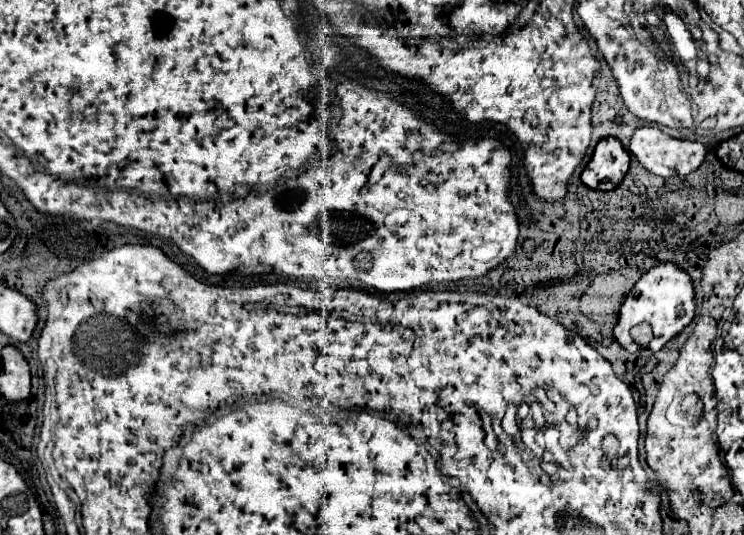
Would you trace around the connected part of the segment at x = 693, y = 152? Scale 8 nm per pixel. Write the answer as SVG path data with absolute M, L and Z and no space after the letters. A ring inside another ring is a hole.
M645 126L645 128L637 128L633 138L631 138L631 146L629 150L633 152L633 156L655 176L663 176L663 178L671 178L671 176L687 176L691 172L695 172L707 154L707 148L701 142L687 142L687 140L677 140L671 138L667 134L663 134L659 128L655 126Z

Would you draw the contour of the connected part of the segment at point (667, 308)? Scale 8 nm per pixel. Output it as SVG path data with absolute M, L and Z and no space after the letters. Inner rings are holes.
M669 262L657 264L639 278L639 282L633 286L629 296L625 298L623 306L619 308L619 320L613 328L613 334L615 334L615 340L627 352L639 354L639 344L631 338L629 332L633 326L647 322L653 328L653 340L649 342L647 348L651 352L657 352L693 320L693 314L695 314L695 292L693 292L691 276L675 264L669 264Z

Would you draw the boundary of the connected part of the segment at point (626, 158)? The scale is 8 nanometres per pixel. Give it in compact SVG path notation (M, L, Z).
M603 138L593 152L591 162L581 174L581 180L593 190L613 190L621 184L629 170L631 156L617 138Z

